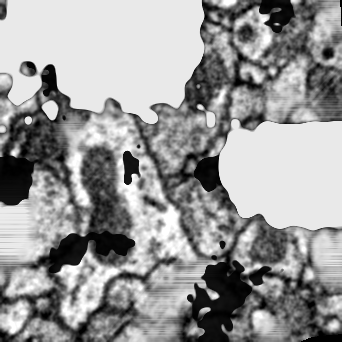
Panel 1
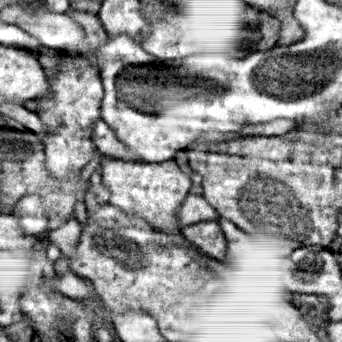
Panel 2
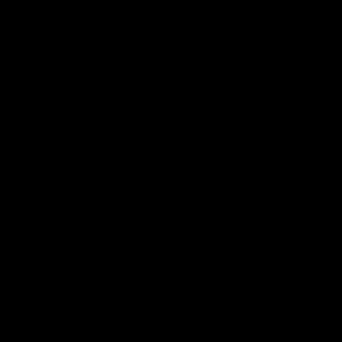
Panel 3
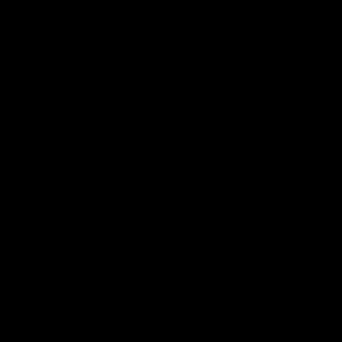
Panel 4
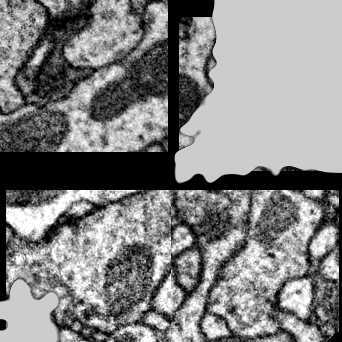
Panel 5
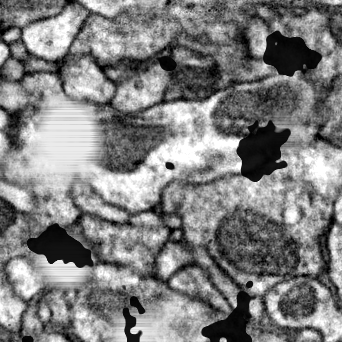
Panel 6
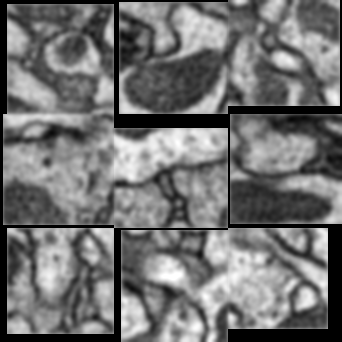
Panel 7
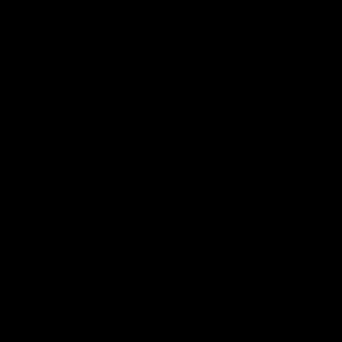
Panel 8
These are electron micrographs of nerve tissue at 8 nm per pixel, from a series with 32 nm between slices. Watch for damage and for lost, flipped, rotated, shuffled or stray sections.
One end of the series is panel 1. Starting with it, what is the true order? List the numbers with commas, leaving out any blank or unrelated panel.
1, 5, 7, 2, 6

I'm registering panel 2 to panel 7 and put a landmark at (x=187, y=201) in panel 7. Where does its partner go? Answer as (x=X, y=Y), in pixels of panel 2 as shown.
(x=205, y=179)

